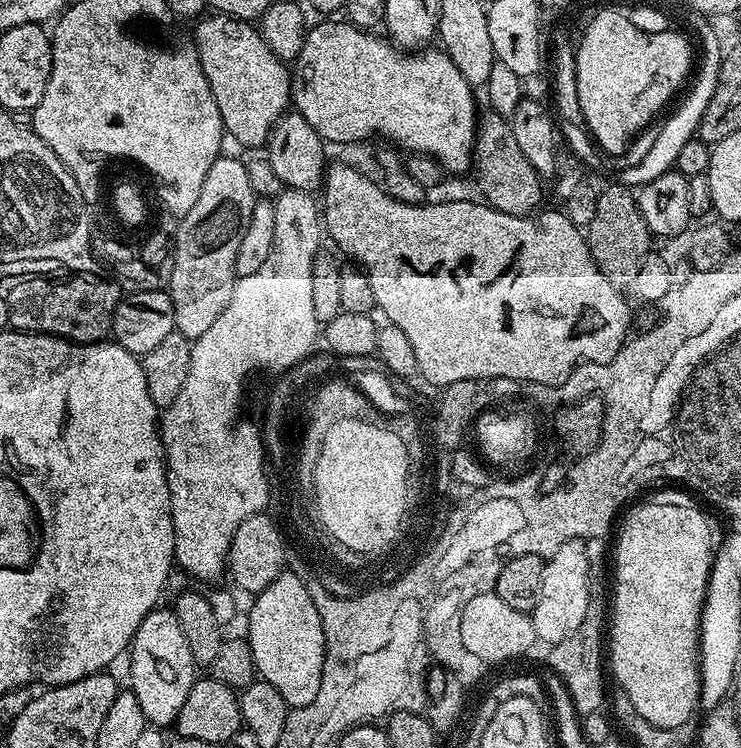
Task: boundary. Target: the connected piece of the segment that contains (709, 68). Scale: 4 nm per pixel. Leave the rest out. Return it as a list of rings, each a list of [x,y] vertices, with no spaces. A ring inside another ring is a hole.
[[[689,11],[688,24],[700,37],[702,44],[702,58],[698,60],[700,70],[695,78],[693,77],[692,88],[687,89],[687,96],[681,102],[680,106],[667,118],[666,122],[659,125],[658,136],[655,139],[647,155],[638,164],[632,167],[624,168],[619,171],[619,181],[628,187],[635,186],[637,183],[653,181],[659,175],[671,171],[676,164],[679,151],[686,146],[686,142],[692,140],[699,131],[702,114],[706,112],[707,103],[714,96],[715,87],[718,84],[718,74],[721,72],[721,62],[723,60],[723,47],[720,48],[720,40],[717,32],[714,30],[711,19],[700,12]]]

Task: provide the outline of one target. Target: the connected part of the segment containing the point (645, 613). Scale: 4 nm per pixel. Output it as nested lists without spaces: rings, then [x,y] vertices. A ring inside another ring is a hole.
[[[640,504],[628,517],[623,517],[619,525],[620,537],[616,540],[616,597],[610,600],[610,628],[612,624],[612,644],[610,640],[610,676],[617,680],[619,691],[628,695],[634,702],[634,710],[663,728],[681,728],[693,719],[700,702],[700,618],[703,614],[704,596],[707,594],[708,576],[711,573],[714,553],[712,528],[708,520],[692,504]]]

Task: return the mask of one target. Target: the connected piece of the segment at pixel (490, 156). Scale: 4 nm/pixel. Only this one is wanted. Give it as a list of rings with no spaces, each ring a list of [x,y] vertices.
[[[488,110],[479,117],[476,126],[476,146],[474,149],[474,173],[476,172],[476,184],[480,187],[483,203],[495,208],[502,214],[511,216],[531,216],[541,207],[540,199],[544,196],[542,177],[536,171],[536,167],[528,161],[526,154],[522,154],[522,149],[518,147],[518,142],[514,139],[514,130],[511,123],[497,112]]]

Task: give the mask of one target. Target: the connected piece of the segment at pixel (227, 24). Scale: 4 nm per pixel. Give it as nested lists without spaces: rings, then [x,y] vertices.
[[[208,14],[197,19],[195,24],[196,53],[202,62],[206,82],[210,82],[214,102],[218,102],[218,114],[222,114],[225,133],[231,139],[233,136],[238,143],[245,144],[248,148],[263,149],[276,123],[286,115],[294,100],[294,80],[290,75],[289,65],[273,54],[270,46],[266,46],[266,42],[260,36],[259,27],[253,26],[247,20],[239,20],[233,16]]]

